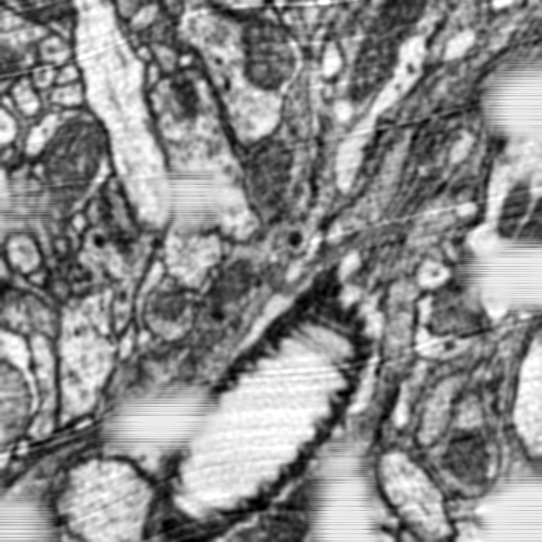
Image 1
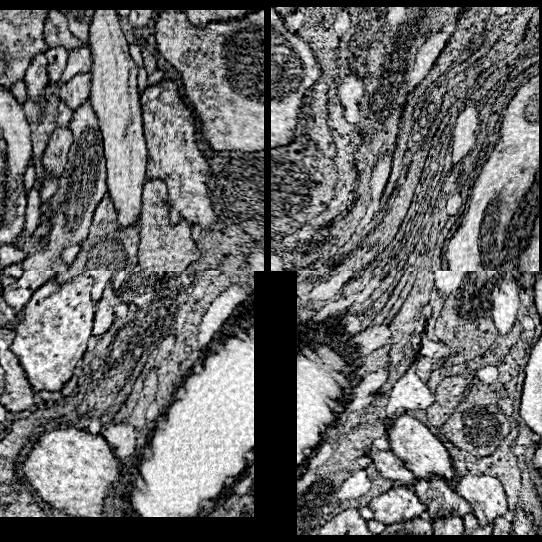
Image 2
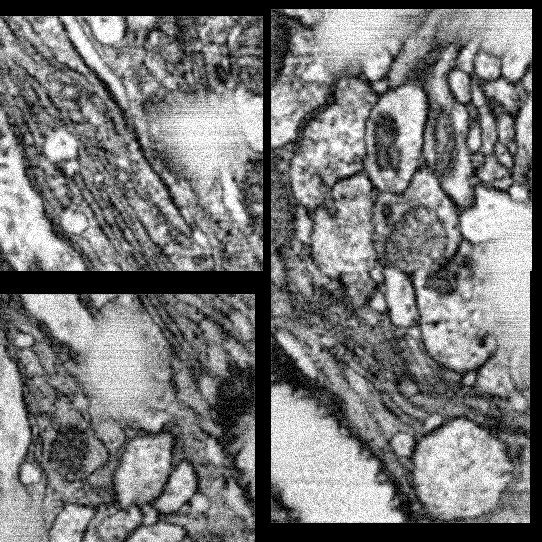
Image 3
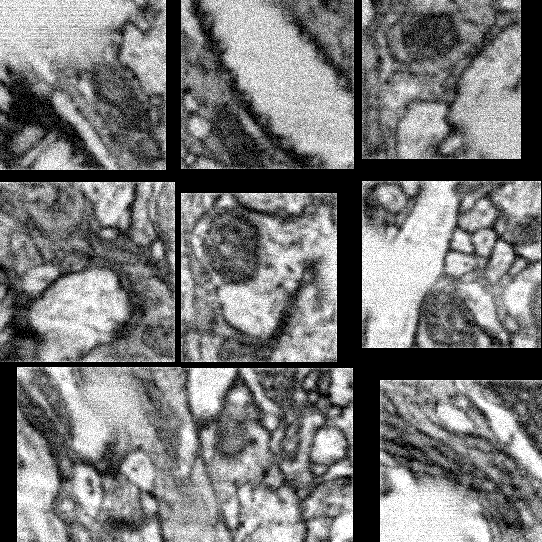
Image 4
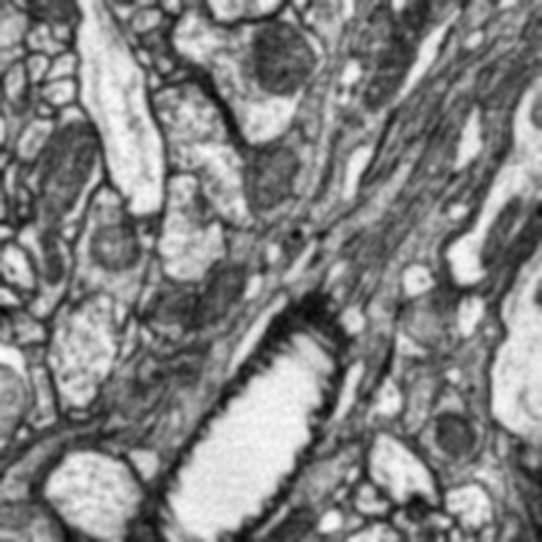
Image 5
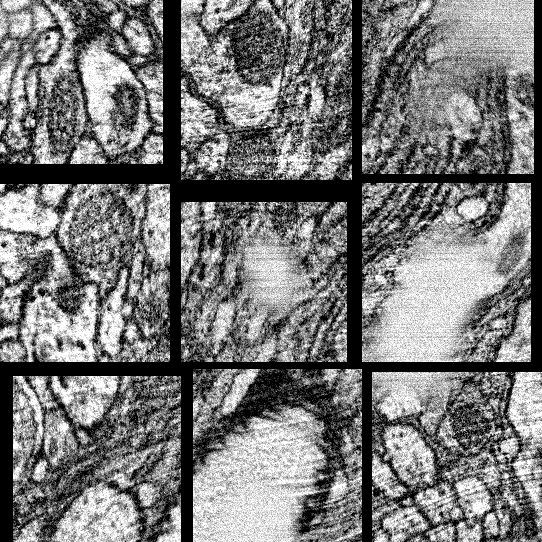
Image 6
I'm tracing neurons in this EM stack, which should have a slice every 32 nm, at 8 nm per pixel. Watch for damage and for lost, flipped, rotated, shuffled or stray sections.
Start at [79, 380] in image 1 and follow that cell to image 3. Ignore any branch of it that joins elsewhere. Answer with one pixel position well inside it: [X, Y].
[455, 293]

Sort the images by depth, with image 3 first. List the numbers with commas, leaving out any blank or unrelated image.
3, 6, 2, 5, 4, 1

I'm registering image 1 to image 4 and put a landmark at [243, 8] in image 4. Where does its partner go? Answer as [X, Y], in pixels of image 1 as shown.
[290, 379]

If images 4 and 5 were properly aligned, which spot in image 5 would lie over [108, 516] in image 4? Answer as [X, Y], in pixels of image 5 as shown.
[449, 335]

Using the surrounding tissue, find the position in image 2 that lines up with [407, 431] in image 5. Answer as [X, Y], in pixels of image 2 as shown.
[432, 421]

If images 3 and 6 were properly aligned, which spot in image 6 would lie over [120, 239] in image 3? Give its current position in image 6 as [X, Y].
[409, 227]

